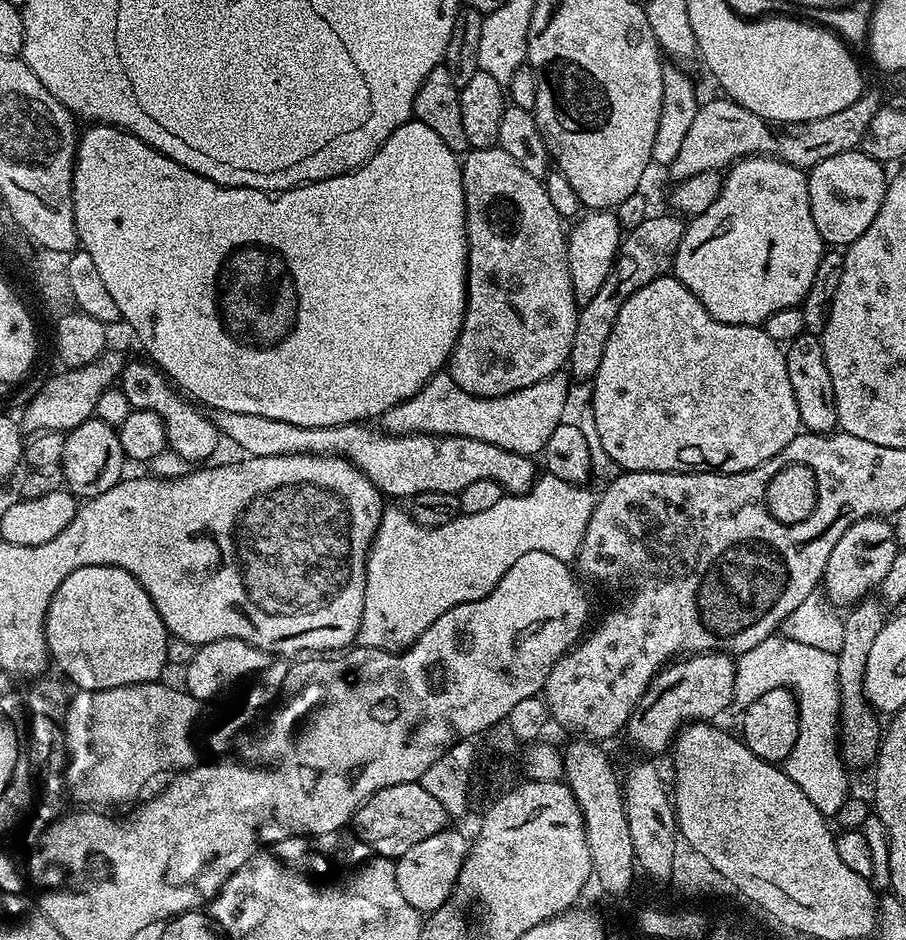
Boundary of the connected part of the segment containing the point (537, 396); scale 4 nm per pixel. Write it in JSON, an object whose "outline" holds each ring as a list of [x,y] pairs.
{"outline":[[[441,370],[431,376],[416,395],[385,412],[382,428],[385,433],[397,436],[465,436],[490,442],[507,452],[535,457],[543,453],[550,434],[565,419],[568,384],[567,375],[557,374],[505,396],[475,396],[466,394],[447,371]]]}

